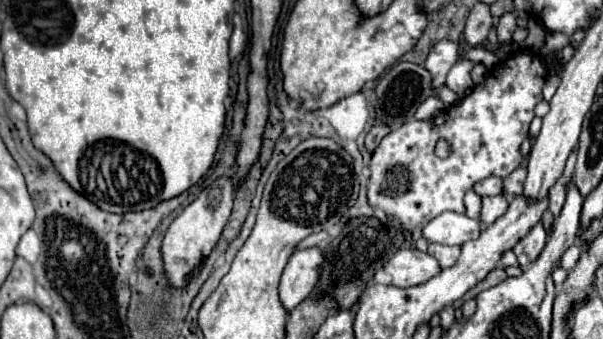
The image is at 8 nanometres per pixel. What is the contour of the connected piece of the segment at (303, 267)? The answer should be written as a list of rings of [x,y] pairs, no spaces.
[[[311,247],[311,249],[303,249],[303,251],[295,251],[291,257],[289,257],[289,263],[285,265],[283,269],[283,275],[281,275],[281,283],[279,283],[279,299],[281,299],[281,305],[291,311],[293,307],[297,307],[305,297],[309,297],[309,293],[313,291],[317,279],[319,279],[319,267],[323,265],[323,251],[317,249],[317,247]]]

